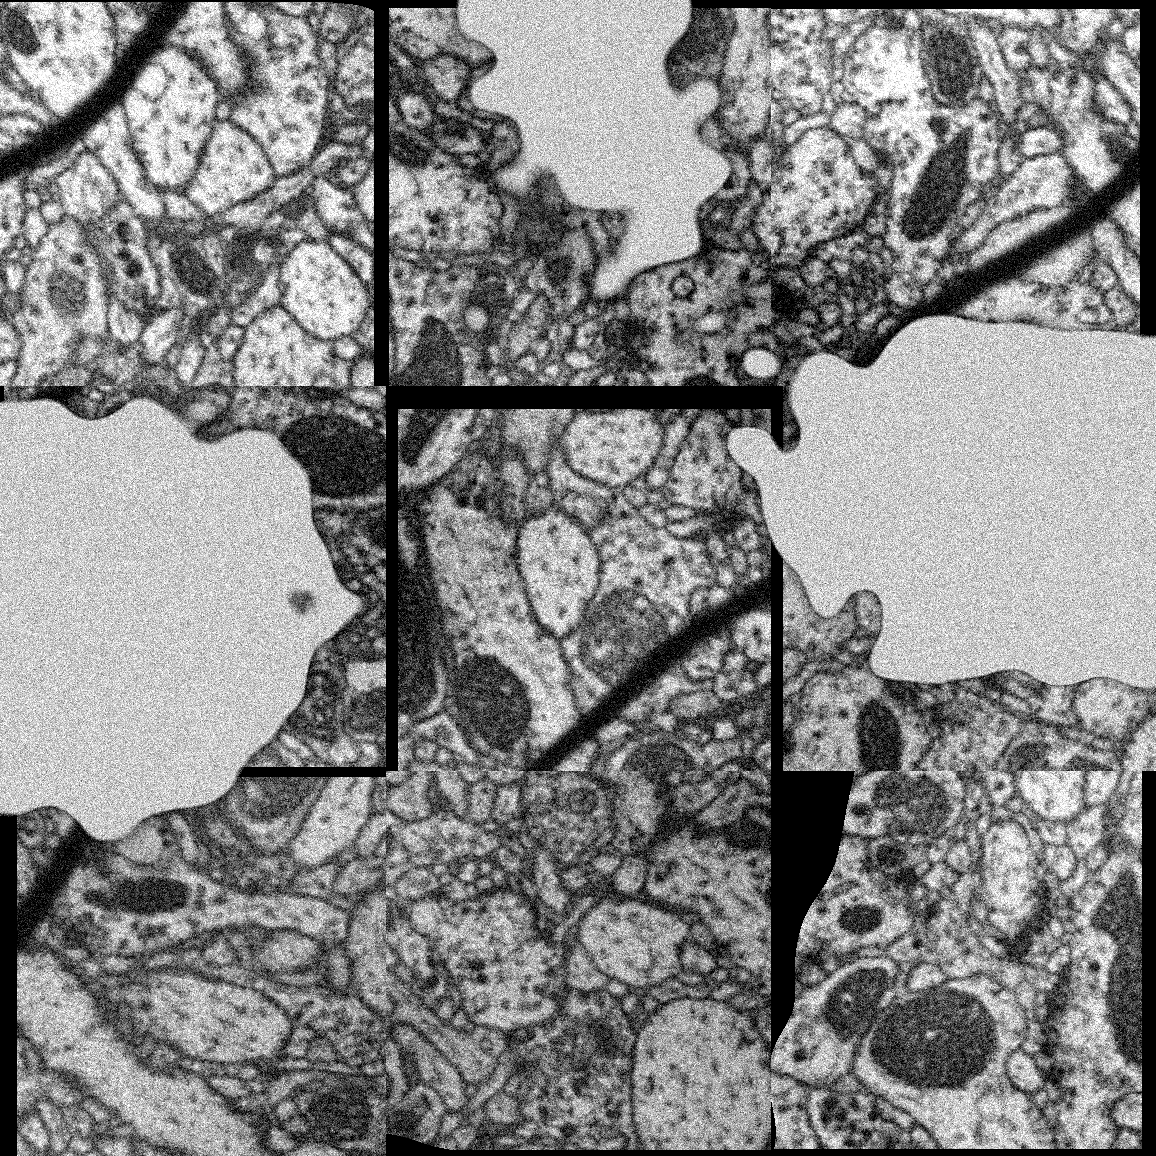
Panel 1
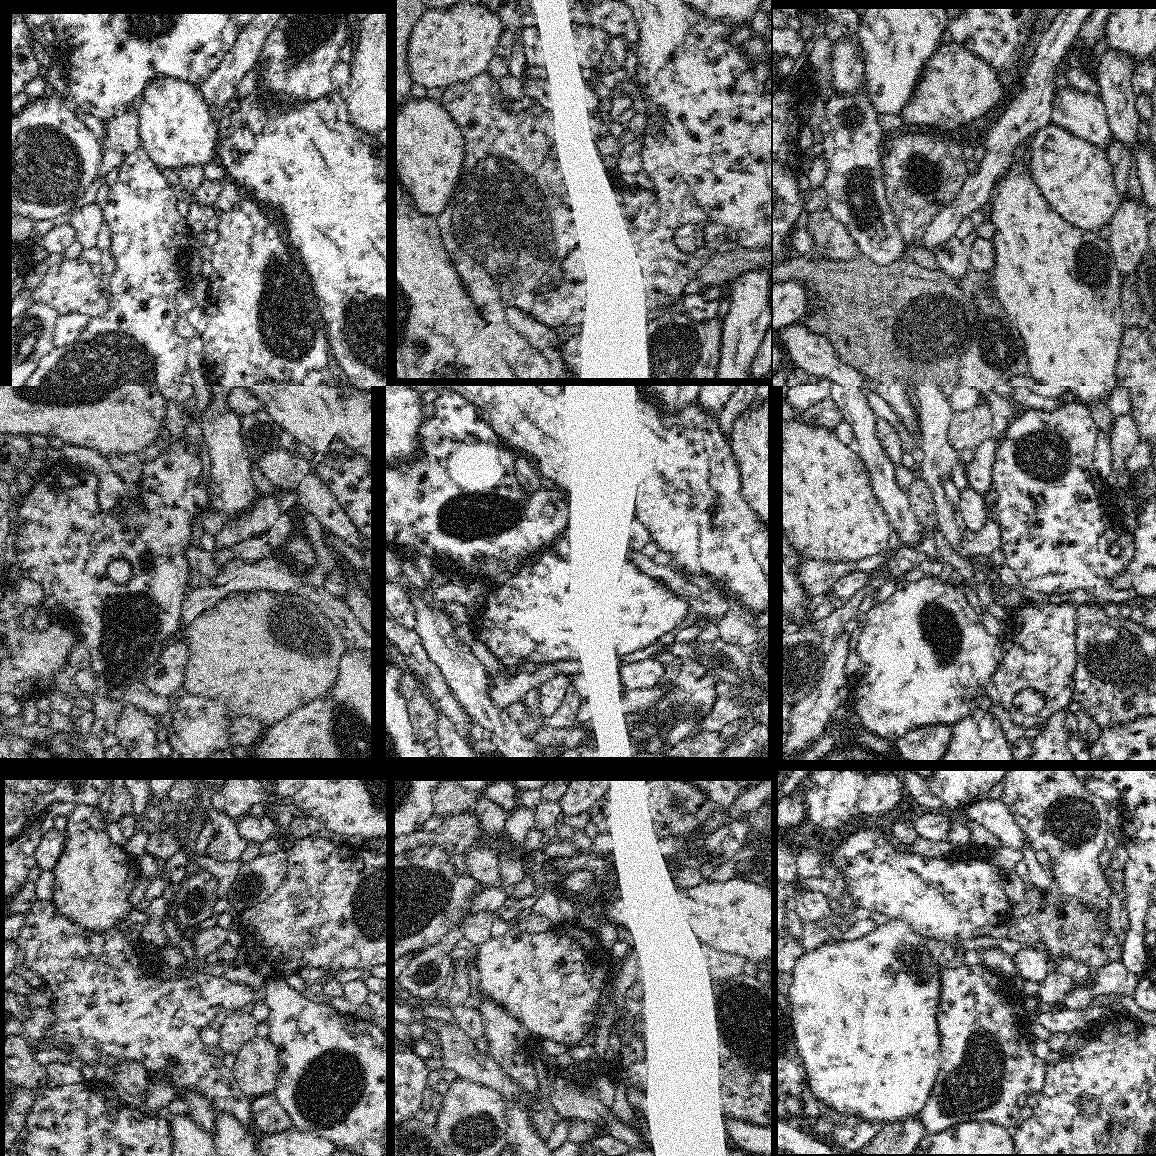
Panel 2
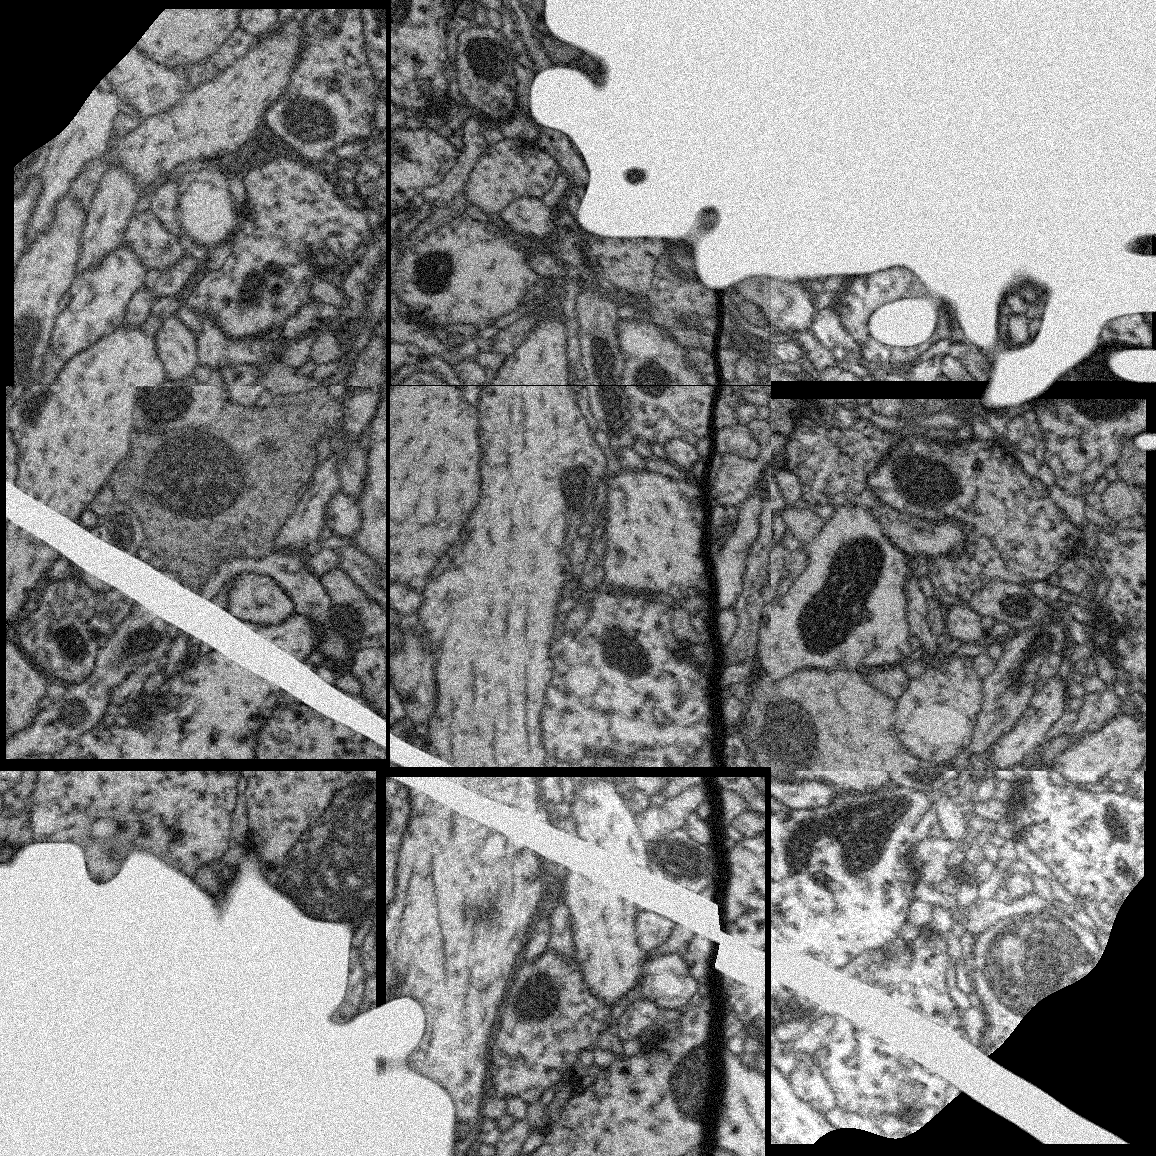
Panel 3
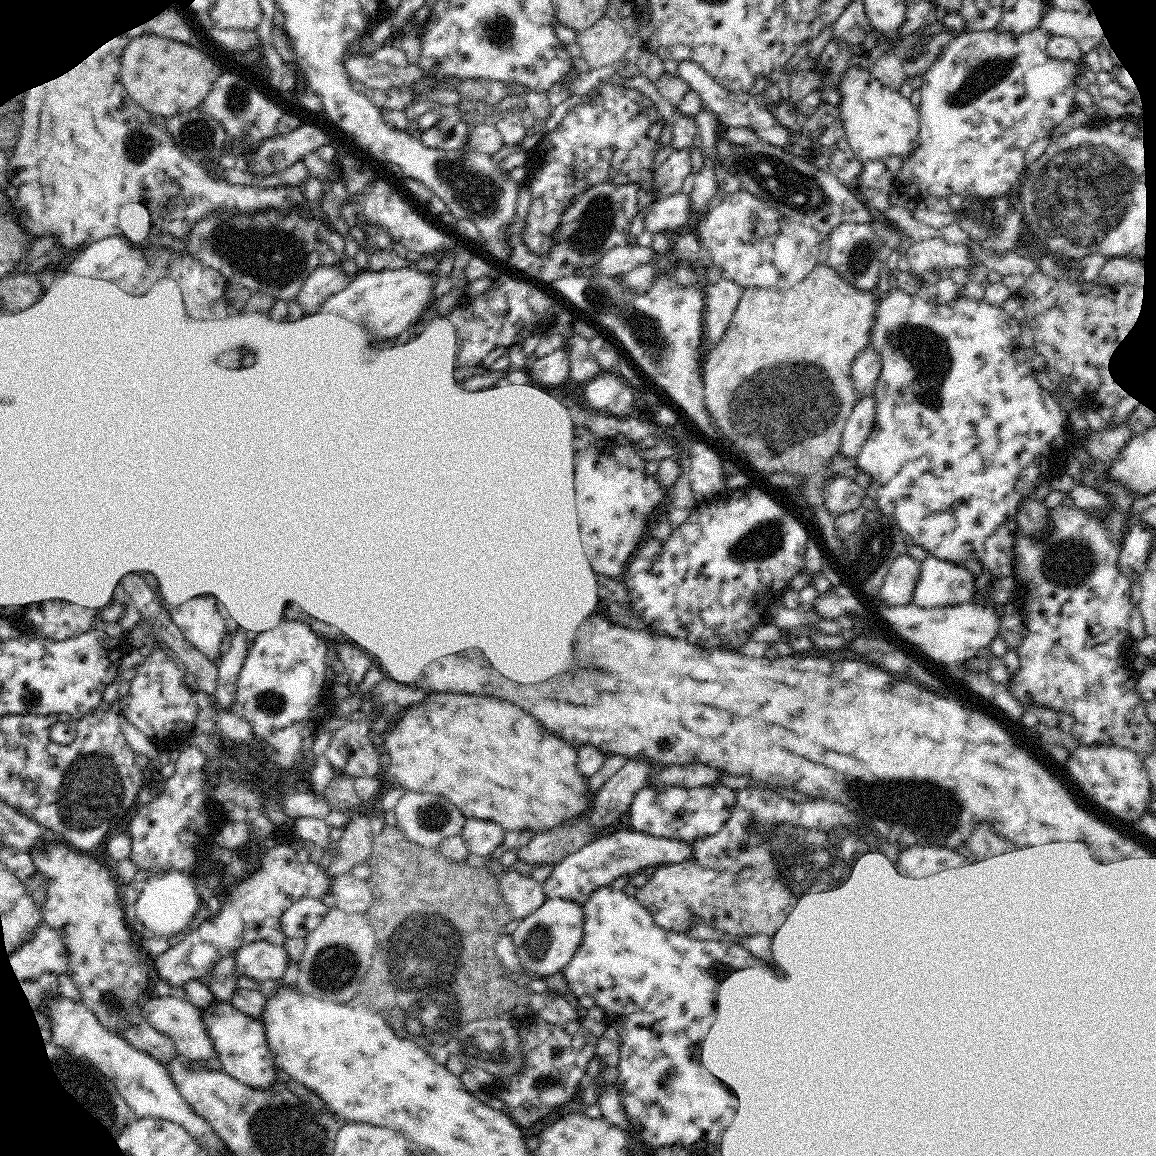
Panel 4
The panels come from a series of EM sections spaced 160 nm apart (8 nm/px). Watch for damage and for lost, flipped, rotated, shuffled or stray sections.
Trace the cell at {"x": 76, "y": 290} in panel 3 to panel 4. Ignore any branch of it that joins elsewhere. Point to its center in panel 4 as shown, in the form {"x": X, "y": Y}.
{"x": 239, "y": 1042}

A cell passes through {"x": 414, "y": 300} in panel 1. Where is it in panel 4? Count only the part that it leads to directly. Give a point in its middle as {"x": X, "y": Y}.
{"x": 11, "y": 306}

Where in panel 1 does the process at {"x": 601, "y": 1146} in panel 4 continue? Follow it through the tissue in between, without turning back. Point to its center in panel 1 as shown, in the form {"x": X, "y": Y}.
{"x": 233, "y": 168}

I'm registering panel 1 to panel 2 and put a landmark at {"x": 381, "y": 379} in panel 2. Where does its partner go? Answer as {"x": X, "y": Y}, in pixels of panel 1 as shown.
{"x": 496, "y": 749}

